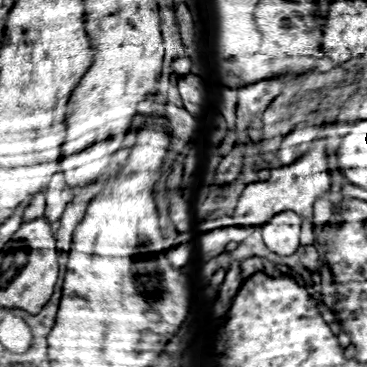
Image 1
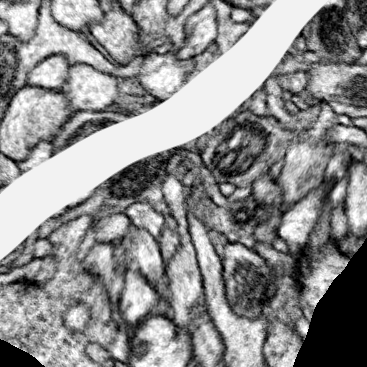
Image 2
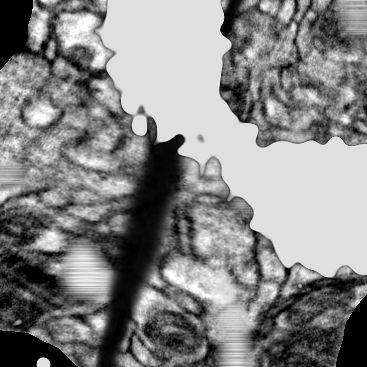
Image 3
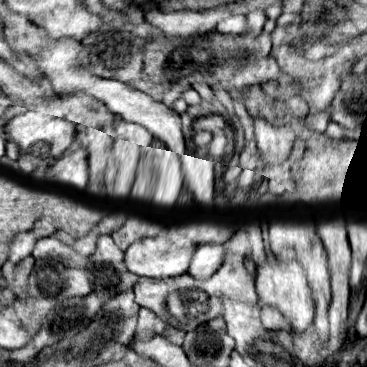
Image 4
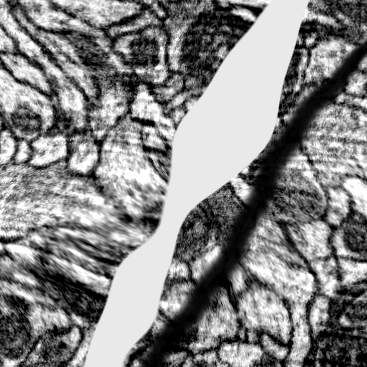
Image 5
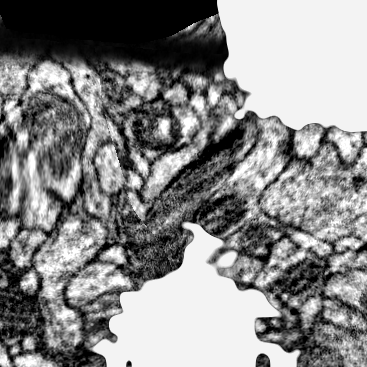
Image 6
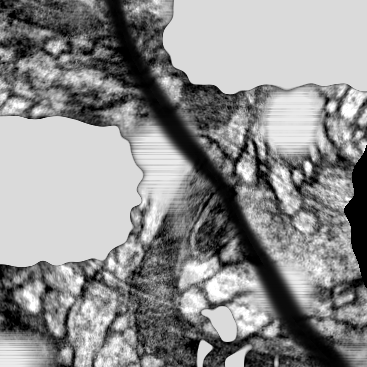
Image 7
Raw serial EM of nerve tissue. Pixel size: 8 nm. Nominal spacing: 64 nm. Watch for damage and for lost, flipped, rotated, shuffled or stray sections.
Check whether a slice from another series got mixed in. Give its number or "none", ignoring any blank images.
1

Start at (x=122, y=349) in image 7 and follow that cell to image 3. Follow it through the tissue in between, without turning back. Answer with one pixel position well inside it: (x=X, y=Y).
(x=207, y=280)

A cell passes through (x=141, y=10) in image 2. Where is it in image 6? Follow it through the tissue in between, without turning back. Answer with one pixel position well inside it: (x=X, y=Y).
(x=35, y=209)

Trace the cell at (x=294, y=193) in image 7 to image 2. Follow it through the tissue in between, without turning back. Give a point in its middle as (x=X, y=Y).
(x=135, y=299)

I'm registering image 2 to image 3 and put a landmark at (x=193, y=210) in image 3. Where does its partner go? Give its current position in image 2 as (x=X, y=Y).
(x=119, y=58)

